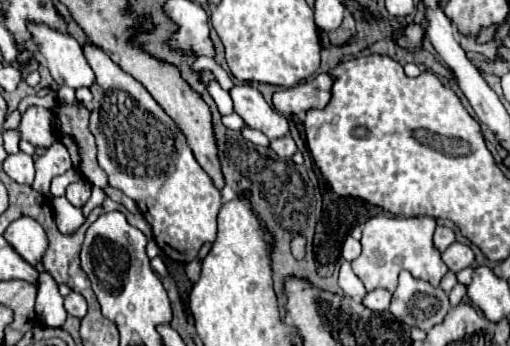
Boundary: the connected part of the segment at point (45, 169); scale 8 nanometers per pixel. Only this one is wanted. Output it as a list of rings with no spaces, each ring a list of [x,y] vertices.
[[[55,141],[41,157],[35,159],[35,181],[33,181],[33,189],[47,195],[49,197],[49,183],[53,177],[63,175],[65,171],[69,171],[73,167],[71,157],[67,147],[63,147],[63,143]]]

